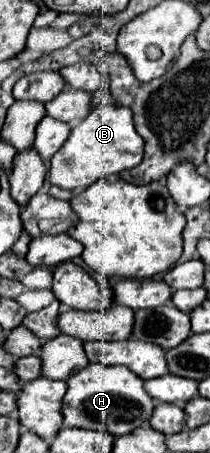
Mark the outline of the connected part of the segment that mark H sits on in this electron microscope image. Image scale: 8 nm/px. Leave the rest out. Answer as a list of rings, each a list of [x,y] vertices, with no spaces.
[[[89,364],[77,376],[67,380],[67,394],[63,396],[65,424],[97,424],[97,426],[69,426],[69,428],[95,428],[111,432],[113,436],[129,434],[139,426],[147,426],[155,410],[155,400],[143,388],[143,380],[133,376],[125,366]]]

